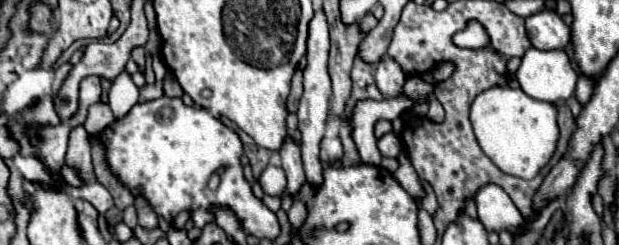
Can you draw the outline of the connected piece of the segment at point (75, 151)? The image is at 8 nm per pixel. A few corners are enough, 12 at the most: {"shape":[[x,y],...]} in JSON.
{"shape":[[84,127],[70,133],[66,163],[94,179]]}

